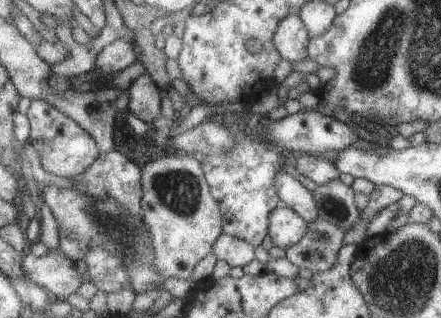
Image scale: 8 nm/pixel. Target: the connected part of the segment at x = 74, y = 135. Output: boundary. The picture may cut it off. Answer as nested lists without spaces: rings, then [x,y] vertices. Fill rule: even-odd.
[[[44,100],[31,101],[27,114],[31,133],[29,141],[41,158],[42,166],[51,175],[73,178],[84,173],[102,153],[98,142],[69,114]]]

